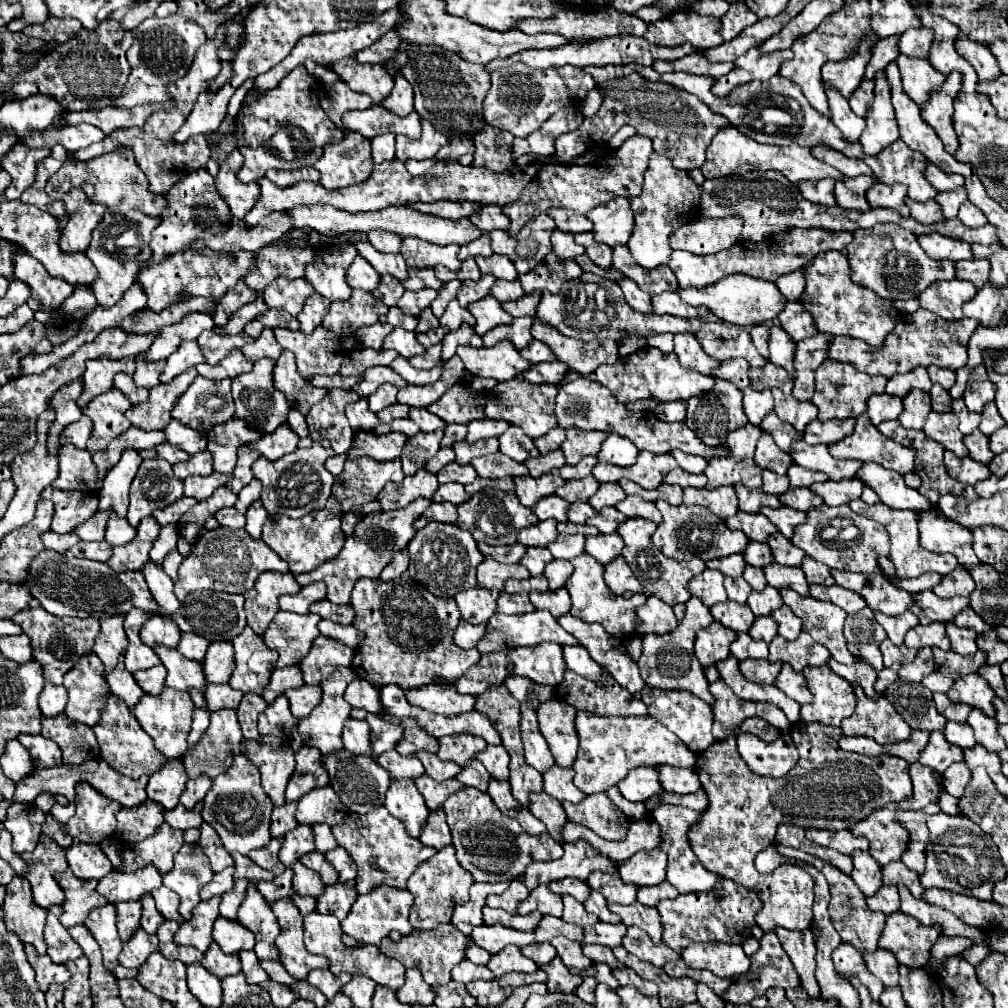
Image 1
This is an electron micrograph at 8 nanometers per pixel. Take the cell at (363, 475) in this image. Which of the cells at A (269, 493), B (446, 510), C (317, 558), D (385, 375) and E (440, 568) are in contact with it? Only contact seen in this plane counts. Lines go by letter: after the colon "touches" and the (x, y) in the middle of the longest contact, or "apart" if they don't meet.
A: touches (331, 487)
B: apart
C: touches (337, 503)
D: apart
E: apart

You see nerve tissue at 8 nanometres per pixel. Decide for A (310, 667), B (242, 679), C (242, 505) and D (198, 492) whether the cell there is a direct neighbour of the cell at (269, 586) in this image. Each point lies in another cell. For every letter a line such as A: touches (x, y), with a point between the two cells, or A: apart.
A: apart
B: touches (253, 630)
C: apart
D: apart

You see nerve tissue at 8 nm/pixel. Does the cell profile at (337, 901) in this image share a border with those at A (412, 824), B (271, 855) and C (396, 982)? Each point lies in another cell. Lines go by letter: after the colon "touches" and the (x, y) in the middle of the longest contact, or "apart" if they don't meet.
A: apart
B: apart
C: touches (327, 914)

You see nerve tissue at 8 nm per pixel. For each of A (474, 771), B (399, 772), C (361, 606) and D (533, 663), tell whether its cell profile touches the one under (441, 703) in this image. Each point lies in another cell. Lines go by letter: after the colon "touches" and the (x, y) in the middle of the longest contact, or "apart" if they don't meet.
A: apart
B: apart
C: touches (421, 686)
D: touches (461, 692)

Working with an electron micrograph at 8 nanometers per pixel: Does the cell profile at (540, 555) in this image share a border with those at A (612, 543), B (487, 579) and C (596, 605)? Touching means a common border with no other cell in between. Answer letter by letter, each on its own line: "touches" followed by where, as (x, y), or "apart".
A: apart
B: touches (526, 568)
C: apart

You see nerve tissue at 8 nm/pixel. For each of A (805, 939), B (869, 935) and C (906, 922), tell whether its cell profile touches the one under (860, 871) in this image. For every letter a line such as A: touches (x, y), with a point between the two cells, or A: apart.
A: apart
B: touches (857, 886)
C: apart

